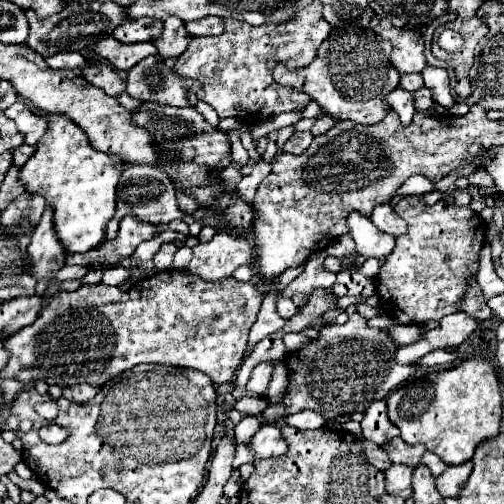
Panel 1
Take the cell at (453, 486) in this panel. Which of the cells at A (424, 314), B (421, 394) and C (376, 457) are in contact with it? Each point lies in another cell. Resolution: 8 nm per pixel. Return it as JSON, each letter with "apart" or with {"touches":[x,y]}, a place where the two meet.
{"A":"apart","B":{"touches":[459,463]},"C":"apart"}

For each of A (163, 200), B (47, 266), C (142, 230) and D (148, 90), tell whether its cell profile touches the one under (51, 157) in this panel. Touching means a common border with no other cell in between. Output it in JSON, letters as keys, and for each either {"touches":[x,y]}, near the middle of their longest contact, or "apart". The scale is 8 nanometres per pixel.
{"A":{"touches":[115,201]},"B":{"touches":[54,226]},"C":{"touches":[85,251]},"D":"apart"}

